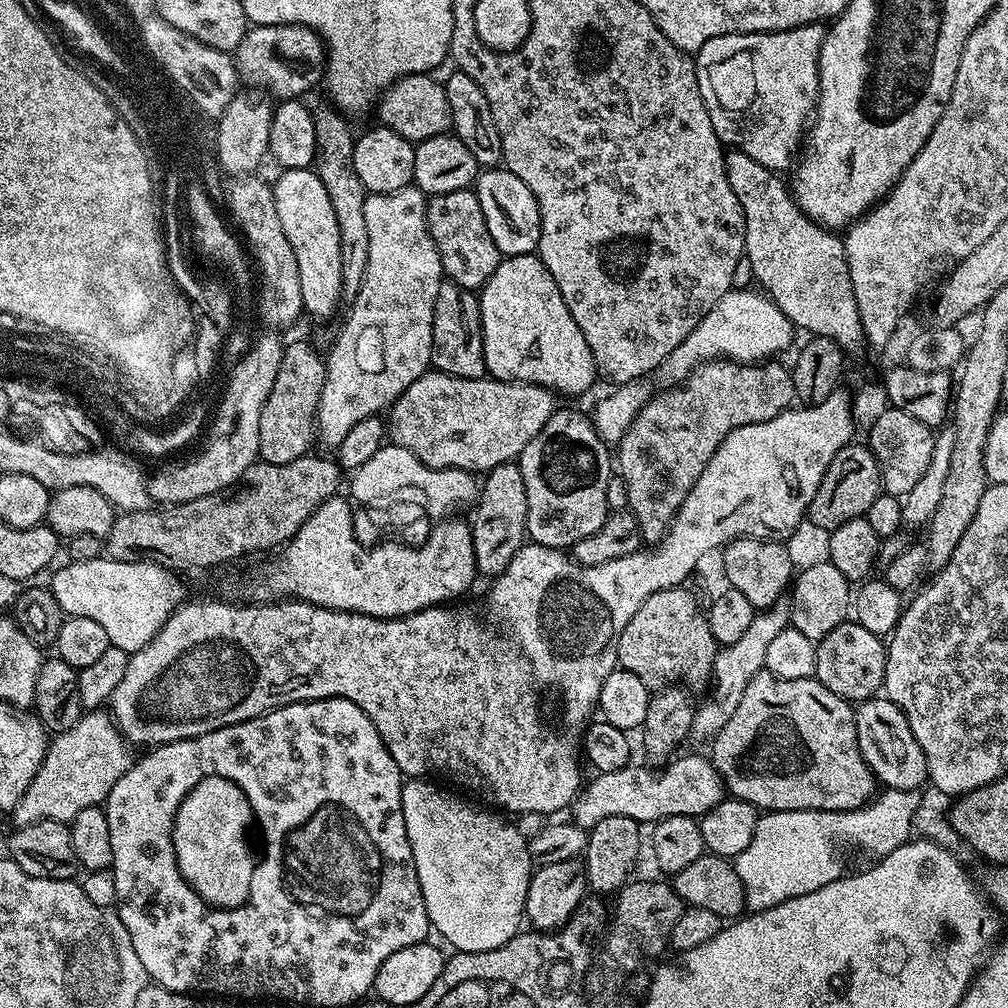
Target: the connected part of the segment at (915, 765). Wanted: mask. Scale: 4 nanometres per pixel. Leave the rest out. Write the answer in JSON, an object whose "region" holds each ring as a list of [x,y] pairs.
{"region":[[[873,698],[863,701],[855,714],[858,750],[862,750],[862,758],[877,781],[885,789],[907,792],[923,789],[928,780],[926,754],[922,754],[922,746],[918,746],[918,738],[914,738],[914,730],[910,730],[910,722],[906,722],[906,714],[902,714],[898,705],[887,698]]]}

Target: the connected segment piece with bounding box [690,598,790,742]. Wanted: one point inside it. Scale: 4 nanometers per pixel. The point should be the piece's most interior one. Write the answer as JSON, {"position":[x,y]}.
{"position":[735,663]}

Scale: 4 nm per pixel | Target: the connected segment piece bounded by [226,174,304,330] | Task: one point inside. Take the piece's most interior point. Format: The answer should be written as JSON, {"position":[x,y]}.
{"position":[280,291]}

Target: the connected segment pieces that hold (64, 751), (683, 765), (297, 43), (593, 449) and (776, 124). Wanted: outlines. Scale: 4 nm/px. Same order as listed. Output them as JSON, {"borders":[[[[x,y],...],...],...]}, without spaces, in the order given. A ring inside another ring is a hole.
{"borders":[[[[88,710],[74,726],[51,737],[48,753],[38,766],[38,774],[26,792],[11,809],[13,825],[21,828],[39,820],[63,820],[70,822],[82,810],[103,805],[110,790],[126,770],[134,763],[133,745],[124,739],[116,728],[111,715],[104,710]]],[[[707,755],[679,756],[665,763],[661,767],[665,768],[660,773],[651,772],[648,768],[629,766],[593,775],[589,786],[587,783],[583,790],[577,792],[576,799],[570,805],[571,823],[589,830],[601,822],[602,818],[609,818],[610,815],[626,815],[639,822],[655,822],[675,816],[699,818],[706,815],[711,808],[718,806],[720,800],[725,799],[724,783],[720,781],[720,775]]],[[[257,24],[249,27],[248,33],[234,53],[236,75],[245,85],[255,86],[280,100],[294,100],[303,97],[317,83],[321,83],[326,64],[324,41],[314,30],[301,24]]],[[[563,408],[553,412],[546,426],[526,442],[518,463],[522,482],[526,482],[527,539],[547,548],[568,550],[608,521],[606,482],[614,475],[614,456],[589,417]]],[[[813,22],[781,32],[726,34],[710,38],[706,46],[695,52],[698,90],[706,102],[714,134],[718,134],[721,144],[754,158],[754,162],[771,168],[777,174],[783,173],[783,168],[793,167],[818,103],[820,51],[825,31],[823,23]]]]}

